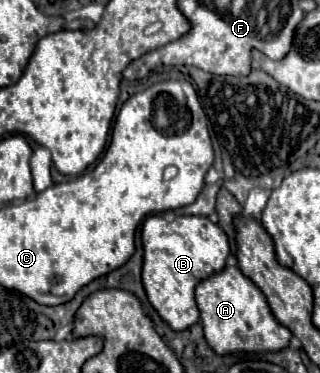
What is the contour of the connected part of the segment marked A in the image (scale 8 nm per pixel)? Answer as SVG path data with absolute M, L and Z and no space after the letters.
M227 266L223 272L199 282L195 298L201 310L205 340L217 354L281 352L289 346L293 334L275 320L263 292L237 266Z

